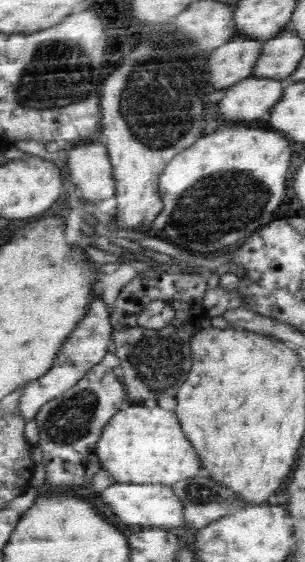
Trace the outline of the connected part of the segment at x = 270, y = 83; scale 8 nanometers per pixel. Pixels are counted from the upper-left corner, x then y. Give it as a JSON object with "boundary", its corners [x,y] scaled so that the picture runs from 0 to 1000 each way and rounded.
{"boundary":[[[803,139],[744,158],[744,169],[721,181],[728,217],[839,217],[882,210],[895,192],[934,174],[938,155],[918,141]]]}

